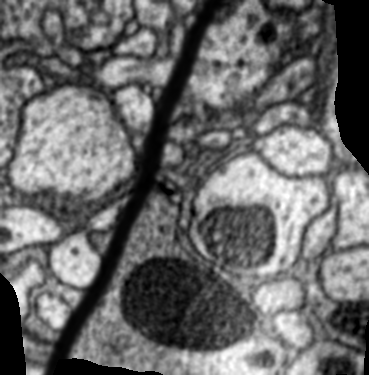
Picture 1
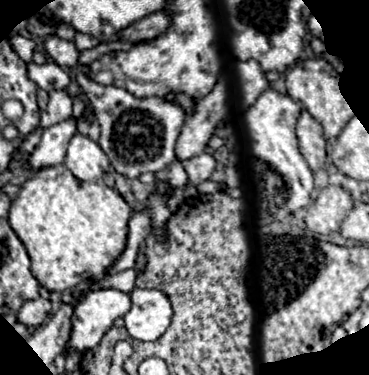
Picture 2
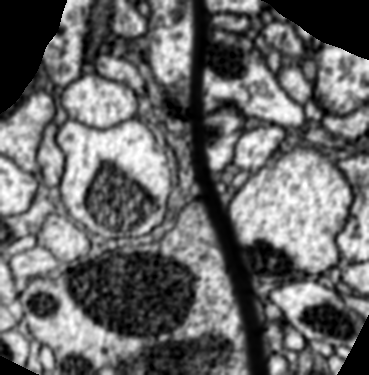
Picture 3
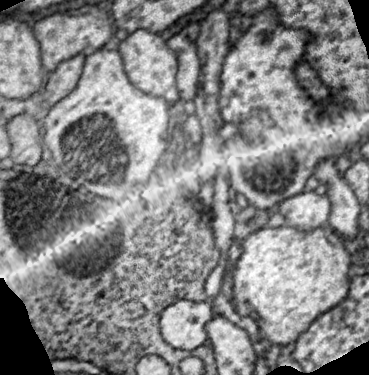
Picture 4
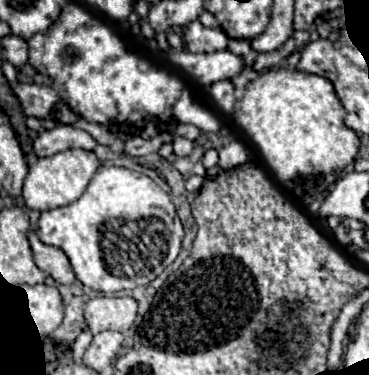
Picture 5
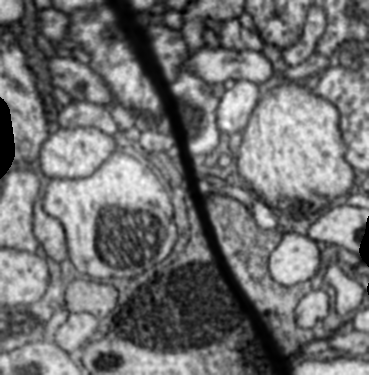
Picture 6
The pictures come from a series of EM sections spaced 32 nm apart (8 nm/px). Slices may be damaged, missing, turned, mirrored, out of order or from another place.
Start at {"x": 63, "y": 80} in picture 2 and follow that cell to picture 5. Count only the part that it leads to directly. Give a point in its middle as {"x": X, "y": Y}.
{"x": 163, "y": 15}

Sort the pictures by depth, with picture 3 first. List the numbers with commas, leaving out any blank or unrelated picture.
3, 5, 6, 1, 4, 2

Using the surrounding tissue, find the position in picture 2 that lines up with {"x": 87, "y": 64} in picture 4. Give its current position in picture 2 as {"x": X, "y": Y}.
{"x": 293, "y": 116}

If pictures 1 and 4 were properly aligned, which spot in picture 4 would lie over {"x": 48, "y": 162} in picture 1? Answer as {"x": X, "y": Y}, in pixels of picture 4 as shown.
{"x": 283, "y": 304}

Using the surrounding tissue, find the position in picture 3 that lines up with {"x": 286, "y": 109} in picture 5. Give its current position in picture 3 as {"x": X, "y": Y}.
{"x": 304, "y": 190}

